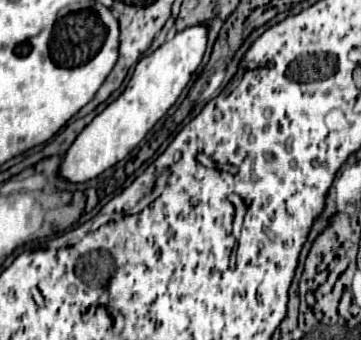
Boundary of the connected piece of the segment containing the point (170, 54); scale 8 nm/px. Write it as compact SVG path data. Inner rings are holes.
M188 27L166 41L154 53L140 59L126 89L114 99L102 113L98 113L90 125L76 137L68 149L60 175L72 183L84 183L98 177L102 171L122 161L154 127L154 123L176 103L182 89L188 85L192 73L202 61L206 51L206 27Z

